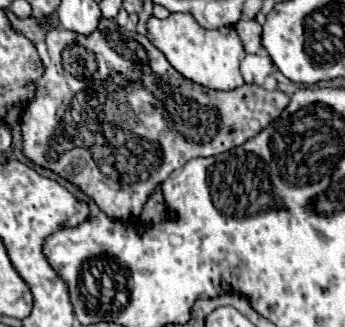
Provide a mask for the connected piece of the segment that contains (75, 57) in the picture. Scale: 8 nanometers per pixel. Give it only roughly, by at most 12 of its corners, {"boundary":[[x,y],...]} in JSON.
{"boundary":[[101,18],[51,28],[23,156],[115,220],[287,94],[229,92]]}

